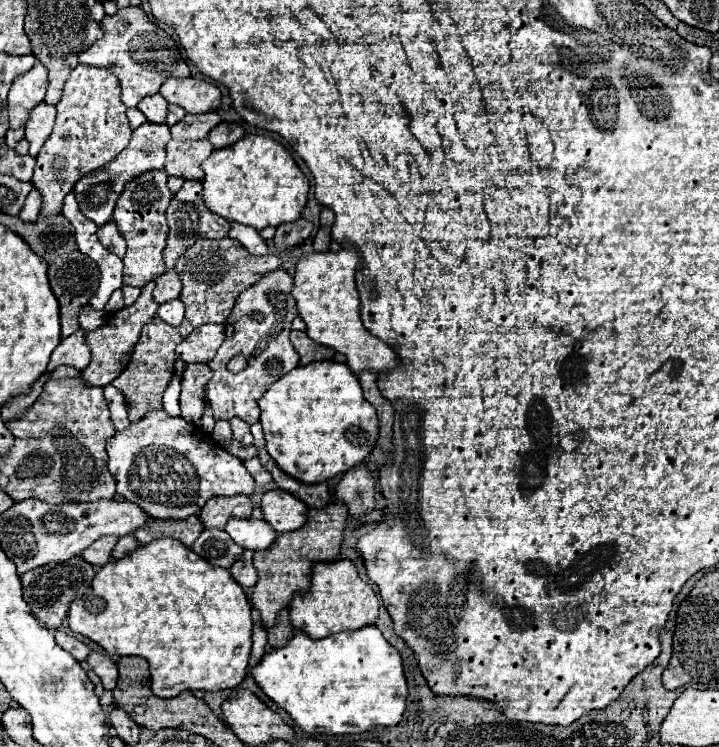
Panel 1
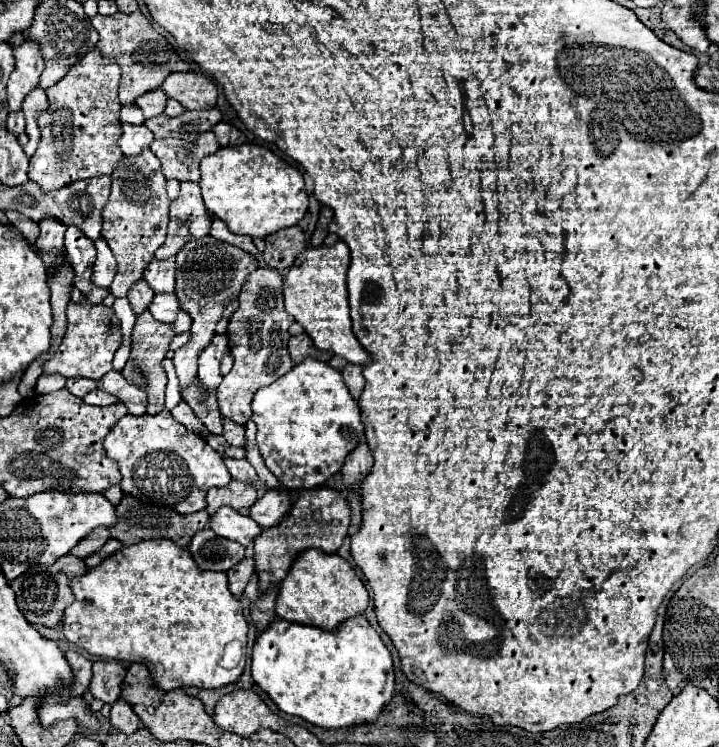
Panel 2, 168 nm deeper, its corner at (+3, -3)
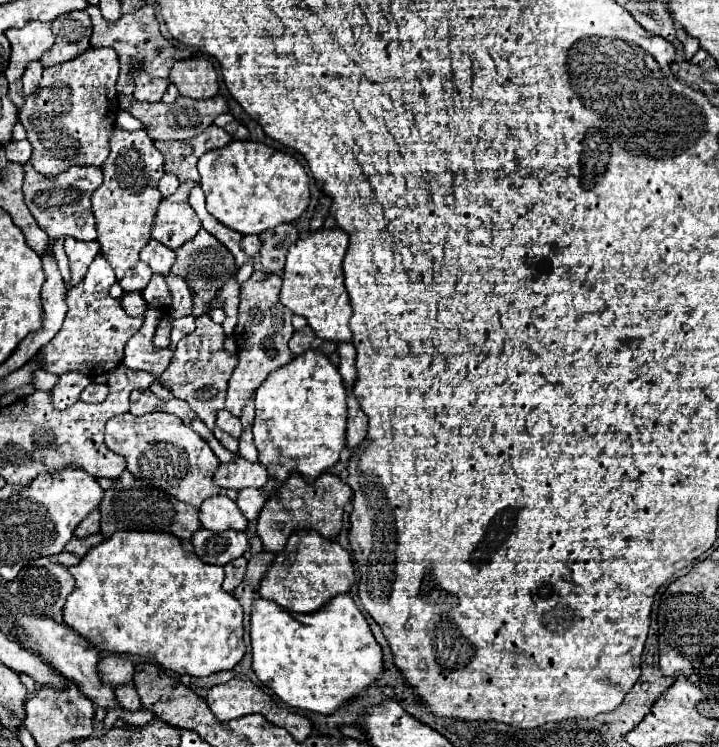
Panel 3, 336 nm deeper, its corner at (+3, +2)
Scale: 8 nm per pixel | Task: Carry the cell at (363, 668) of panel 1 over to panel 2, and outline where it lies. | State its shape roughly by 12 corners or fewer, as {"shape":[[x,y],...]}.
{"shape":[[361,615],[275,619],[251,673],[283,713],[373,723],[393,657]]}

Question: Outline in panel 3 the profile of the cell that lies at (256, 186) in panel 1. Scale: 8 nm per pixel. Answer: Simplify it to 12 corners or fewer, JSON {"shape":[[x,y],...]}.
{"shape":[[233,140],[199,158],[207,212],[243,236],[293,222],[309,176]]}

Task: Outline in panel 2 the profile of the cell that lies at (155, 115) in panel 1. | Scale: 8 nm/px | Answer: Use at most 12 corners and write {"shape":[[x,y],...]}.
{"shape":[[163,89],[137,99],[145,119],[161,115],[167,103]]}

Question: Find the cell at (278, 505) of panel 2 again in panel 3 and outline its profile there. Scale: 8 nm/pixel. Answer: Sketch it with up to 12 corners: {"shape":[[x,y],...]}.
{"shape":[[245,488],[237,506],[247,520],[255,520],[267,496],[261,490]]}

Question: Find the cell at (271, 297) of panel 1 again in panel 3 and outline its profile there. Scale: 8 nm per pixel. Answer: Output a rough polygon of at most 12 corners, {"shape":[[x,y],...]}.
{"shape":[[255,270],[241,284],[233,332],[239,364],[233,416],[273,370],[293,360],[293,312],[281,278]]}

